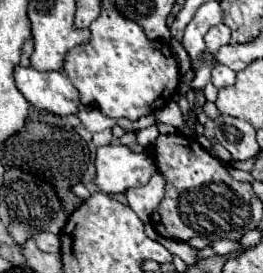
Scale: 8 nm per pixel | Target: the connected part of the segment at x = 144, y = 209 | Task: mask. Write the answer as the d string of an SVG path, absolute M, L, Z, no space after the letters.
M155 173L149 179L149 183L129 189L125 195L127 195L129 207L137 213L137 217L143 223L149 223L151 213L157 209L157 205L165 197L165 179L161 179L161 173Z

